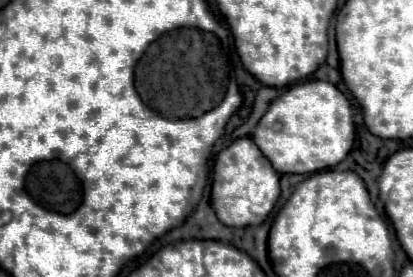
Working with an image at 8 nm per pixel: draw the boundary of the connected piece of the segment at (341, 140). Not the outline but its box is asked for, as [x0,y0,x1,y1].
[252,81,354,173]

